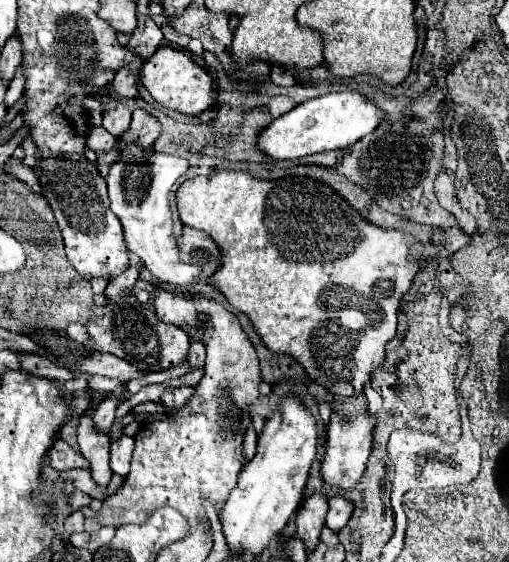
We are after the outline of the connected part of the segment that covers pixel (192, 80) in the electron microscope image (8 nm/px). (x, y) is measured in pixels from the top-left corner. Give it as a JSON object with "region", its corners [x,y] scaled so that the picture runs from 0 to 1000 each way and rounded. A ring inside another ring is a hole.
{"region":[[[314,82],[310,93],[283,110],[275,135],[279,135],[279,149],[291,157],[299,174],[334,196],[385,206],[424,189],[424,167],[420,167],[424,142],[401,117],[385,114],[361,85]]]}

